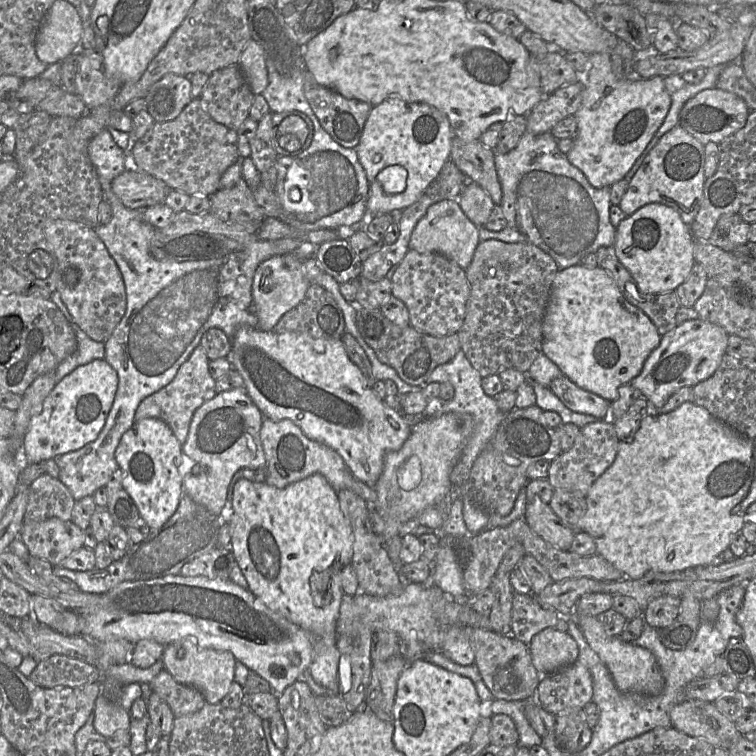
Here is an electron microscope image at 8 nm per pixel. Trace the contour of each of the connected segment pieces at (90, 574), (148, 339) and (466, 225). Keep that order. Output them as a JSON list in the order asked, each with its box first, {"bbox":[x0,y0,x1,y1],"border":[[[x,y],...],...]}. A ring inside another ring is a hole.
[{"bbox":[67,494,221,594],"border":[[[183,494],[171,518],[160,528],[151,529],[146,539],[131,544],[128,552],[105,569],[94,568],[85,573],[67,575],[80,591],[104,594],[124,581],[153,580],[168,575],[176,575],[184,564],[216,547],[221,525],[220,516],[215,516],[203,506]]]},{"bbox":[50,128,306,501],"border":[[[107,128],[89,141],[88,153],[98,174],[104,200],[109,202],[113,211],[112,220],[108,224],[98,225],[95,233],[121,271],[127,308],[109,339],[103,343],[91,339],[74,322],[57,289],[50,296],[70,322],[77,339],[76,351],[55,370],[56,383],[77,367],[95,359],[105,359],[117,372],[119,381],[113,405],[97,439],[76,451],[53,459],[59,467],[58,479],[69,489],[75,501],[91,496],[98,488],[107,485],[119,468],[115,451],[123,434],[135,424],[139,404],[174,379],[180,366],[200,345],[205,332],[219,328],[231,339],[240,327],[258,328],[252,296],[257,267],[273,256],[294,253],[306,241],[297,237],[278,240],[258,238],[244,249],[220,258],[185,262],[158,261],[149,252],[150,241],[157,229],[143,219],[143,209],[127,208],[112,191],[113,180],[130,168],[128,153],[117,145]]]},{"bbox":[408,200,479,270],"border":[[[443,200],[431,205],[418,221],[411,234],[408,247],[409,250],[418,253],[442,254],[466,270],[472,262],[479,243],[479,228],[466,217],[459,203],[455,200]]]}]

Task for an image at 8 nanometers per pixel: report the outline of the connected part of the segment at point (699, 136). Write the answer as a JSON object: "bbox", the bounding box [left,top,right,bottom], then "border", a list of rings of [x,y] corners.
{"bbox":[677,88,749,146],"border":[[[716,88],[707,89],[685,103],[677,126],[682,127],[704,146],[710,142],[720,144],[745,126],[749,112],[745,101],[737,95]]]}

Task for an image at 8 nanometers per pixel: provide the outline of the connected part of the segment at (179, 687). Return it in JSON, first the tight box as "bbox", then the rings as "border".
{"bbox":[148,669,206,718],"border":[[[165,669],[148,685],[150,691],[168,704],[175,718],[197,712],[206,702],[198,689],[178,683]]]}

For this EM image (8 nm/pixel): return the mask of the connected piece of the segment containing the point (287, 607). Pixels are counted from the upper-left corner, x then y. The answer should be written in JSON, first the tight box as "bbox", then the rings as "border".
{"bbox":[230,474,353,691],"border":[[[313,474],[284,488],[276,488],[266,482],[257,483],[244,478],[239,479],[233,488],[233,513],[230,519],[231,547],[235,561],[239,565],[248,583],[248,590],[252,592],[265,606],[272,611],[281,614],[292,623],[309,631],[315,638],[313,660],[308,673],[313,680],[329,691],[336,691],[339,677],[340,652],[336,647],[337,632],[336,623],[339,617],[340,605],[344,595],[341,586],[342,569],[352,564],[353,560],[353,533],[341,511],[337,491],[329,484],[321,474]]]}

